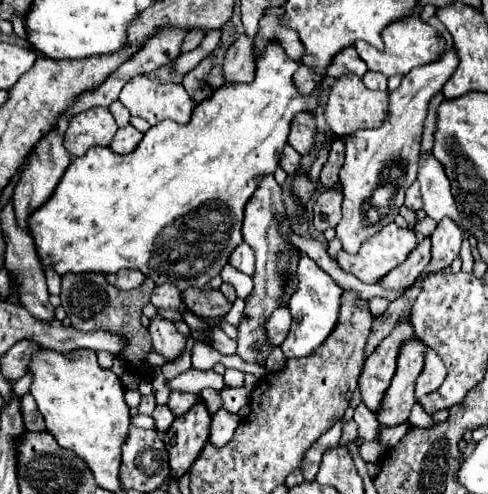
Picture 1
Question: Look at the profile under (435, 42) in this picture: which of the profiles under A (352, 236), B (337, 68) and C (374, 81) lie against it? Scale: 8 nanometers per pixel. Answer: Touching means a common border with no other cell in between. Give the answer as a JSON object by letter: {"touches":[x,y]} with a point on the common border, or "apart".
{"A":{"touches":[426,64]},"B":{"touches":[361,57]},"C":{"touches":[379,72]}}

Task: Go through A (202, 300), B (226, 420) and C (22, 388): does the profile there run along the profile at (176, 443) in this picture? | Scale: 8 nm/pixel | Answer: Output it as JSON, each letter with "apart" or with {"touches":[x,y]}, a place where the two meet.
{"A":"apart","B":{"touches":[210,427]},"C":"apart"}

